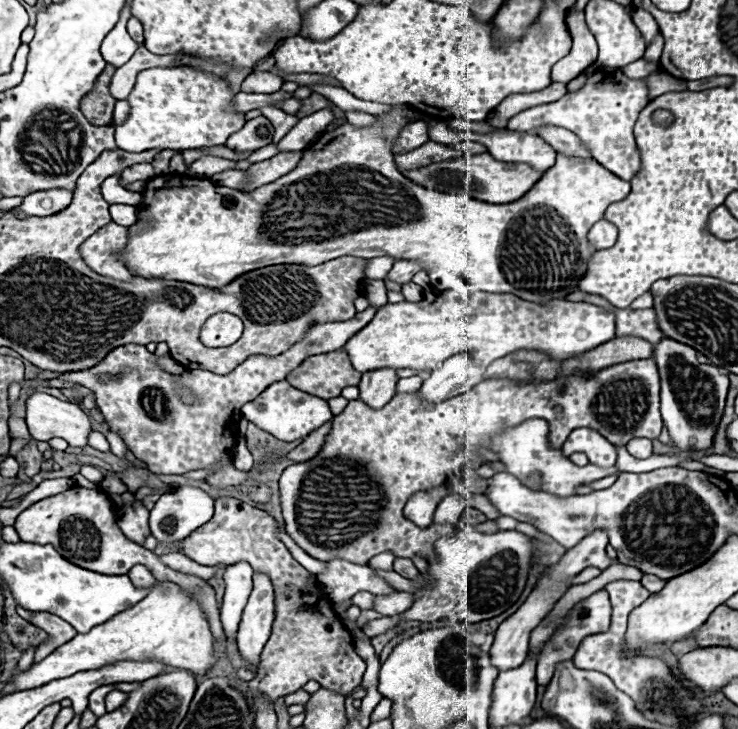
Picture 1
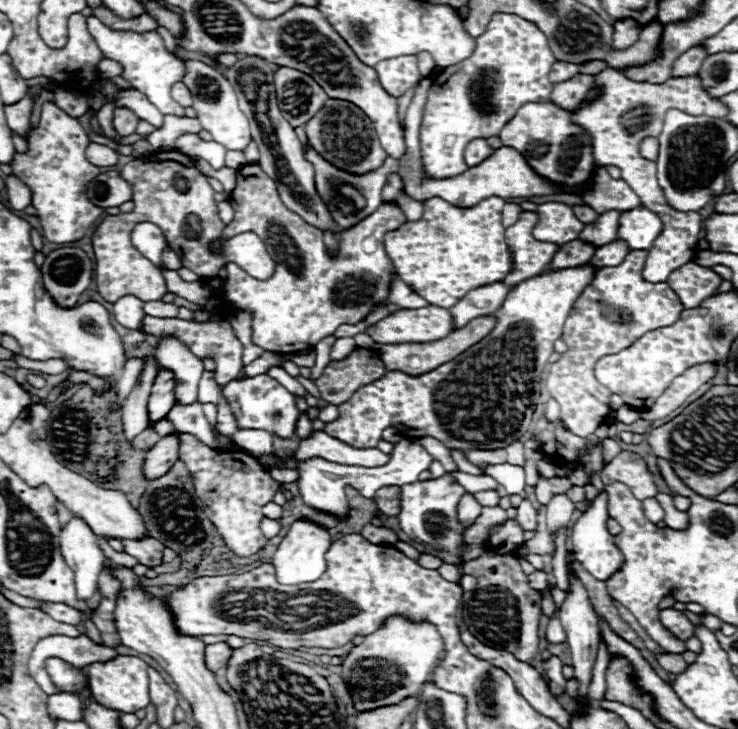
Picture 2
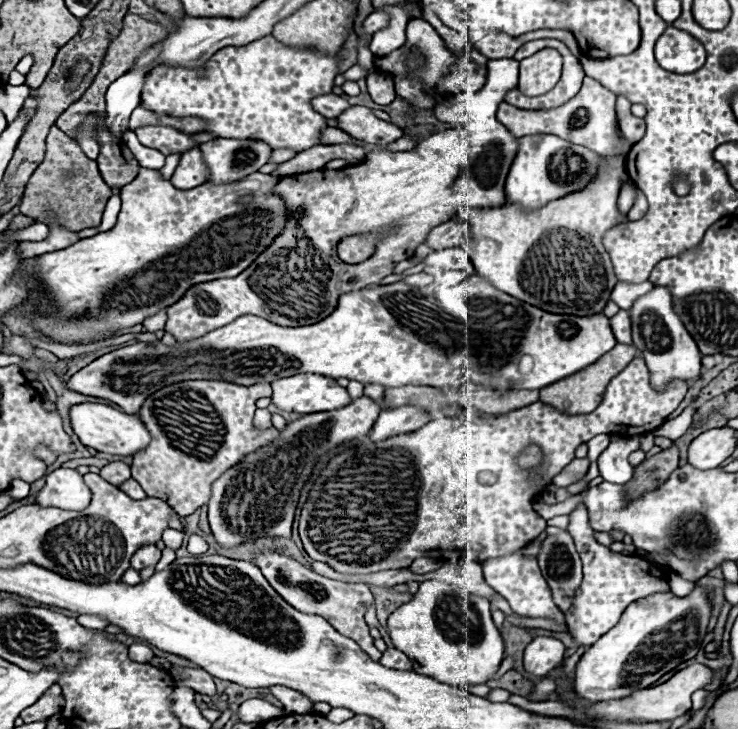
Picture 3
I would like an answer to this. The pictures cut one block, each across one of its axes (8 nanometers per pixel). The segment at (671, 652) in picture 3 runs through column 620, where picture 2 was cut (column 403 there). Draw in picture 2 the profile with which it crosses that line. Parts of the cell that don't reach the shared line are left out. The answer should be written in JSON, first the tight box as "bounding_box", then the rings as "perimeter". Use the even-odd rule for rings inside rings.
{"bounding_box":[342,616,444,712],"perimeter":[[[390,616],[386,622],[364,638],[360,646],[342,662],[342,678],[358,712],[396,704],[408,696],[416,696],[430,680],[440,656],[444,654],[444,640],[430,622],[408,622],[402,616]]]}

